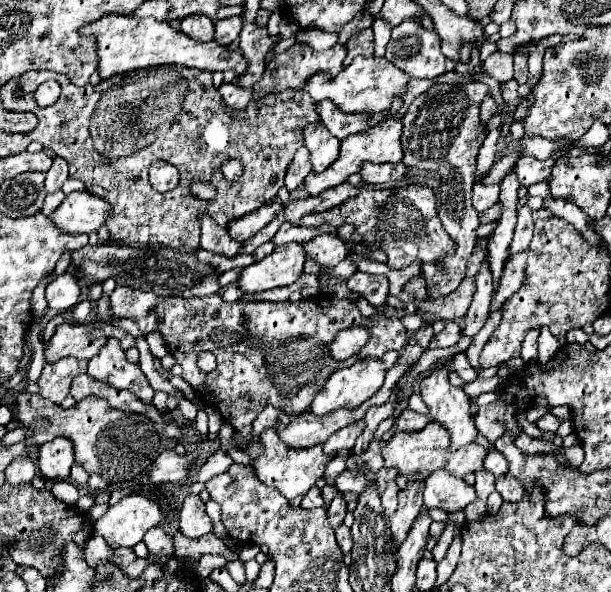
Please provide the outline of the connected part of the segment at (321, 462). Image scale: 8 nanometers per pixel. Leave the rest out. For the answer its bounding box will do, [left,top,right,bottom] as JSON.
[254,426,334,500]

